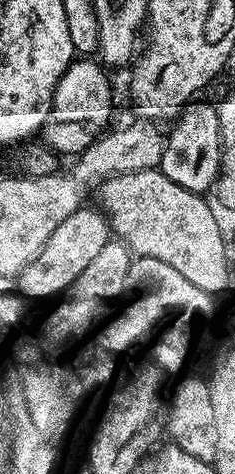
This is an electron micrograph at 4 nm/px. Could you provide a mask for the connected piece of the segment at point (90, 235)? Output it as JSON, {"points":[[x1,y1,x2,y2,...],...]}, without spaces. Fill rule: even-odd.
{"points":[[91,204,80,206,77,212,73,212,73,216,69,216,69,220,61,220,61,224,57,224,57,232,49,236,45,248,41,248,41,252,32,262,25,264,25,268,17,276,19,293,27,300,51,297,54,299,62,295,112,238,111,226,104,211,94,205,91,207]]}

